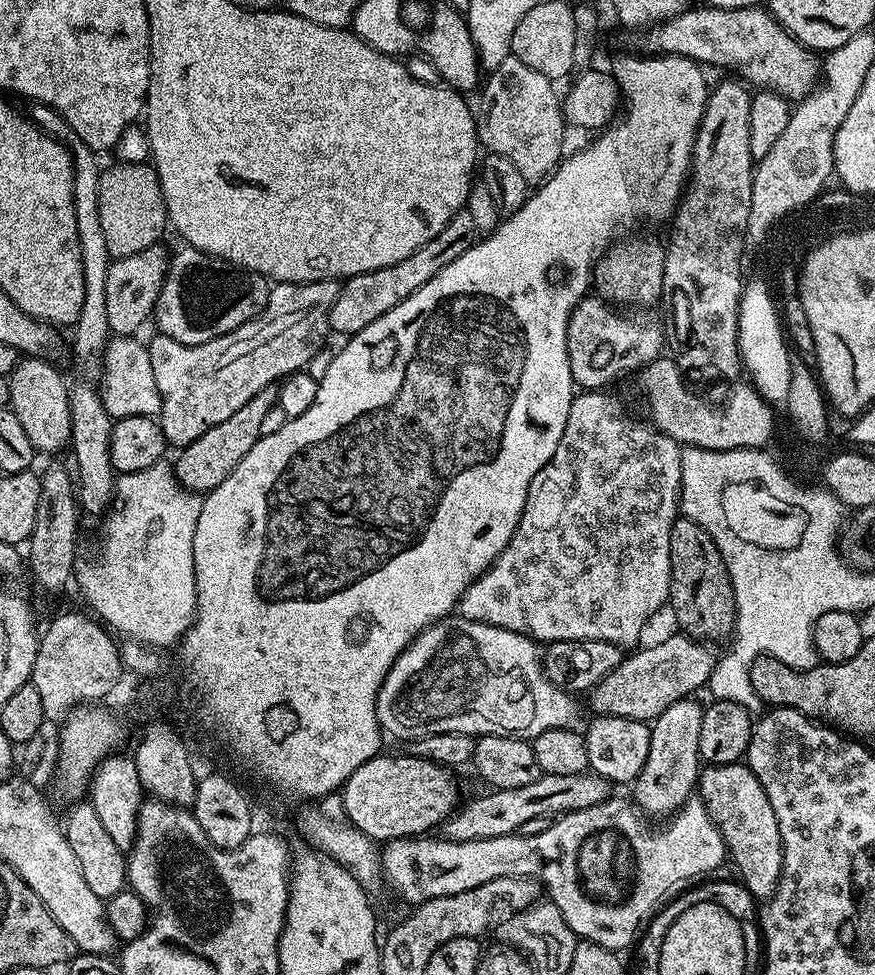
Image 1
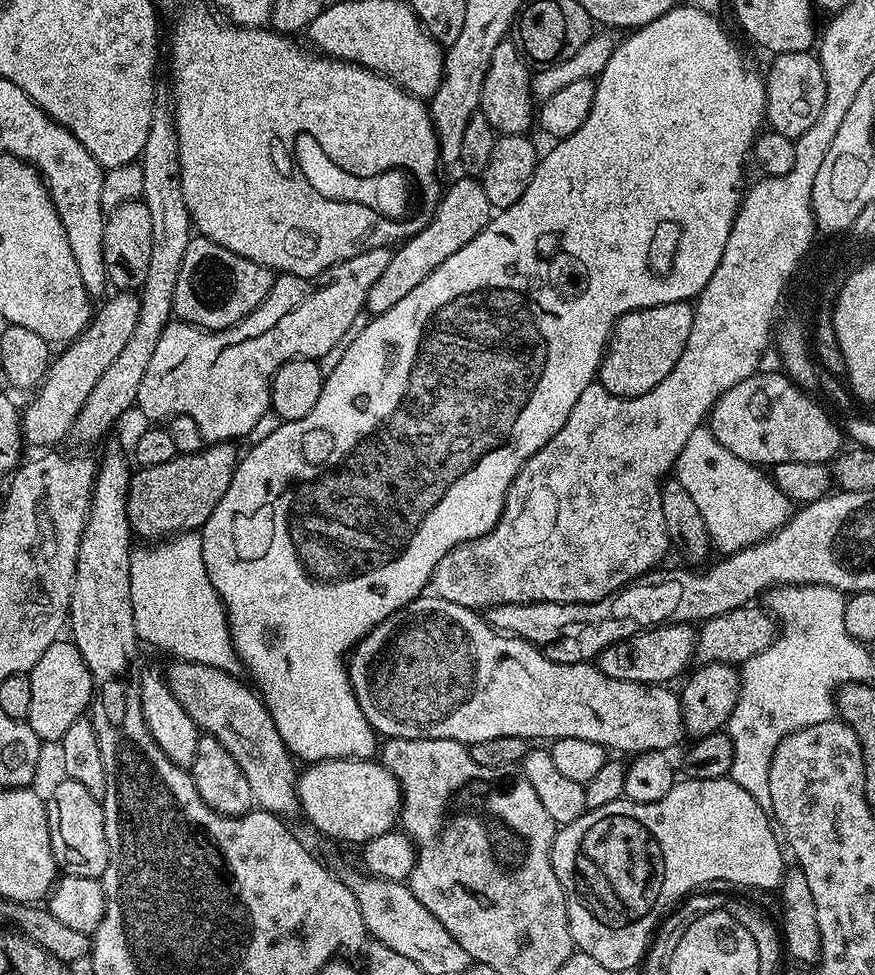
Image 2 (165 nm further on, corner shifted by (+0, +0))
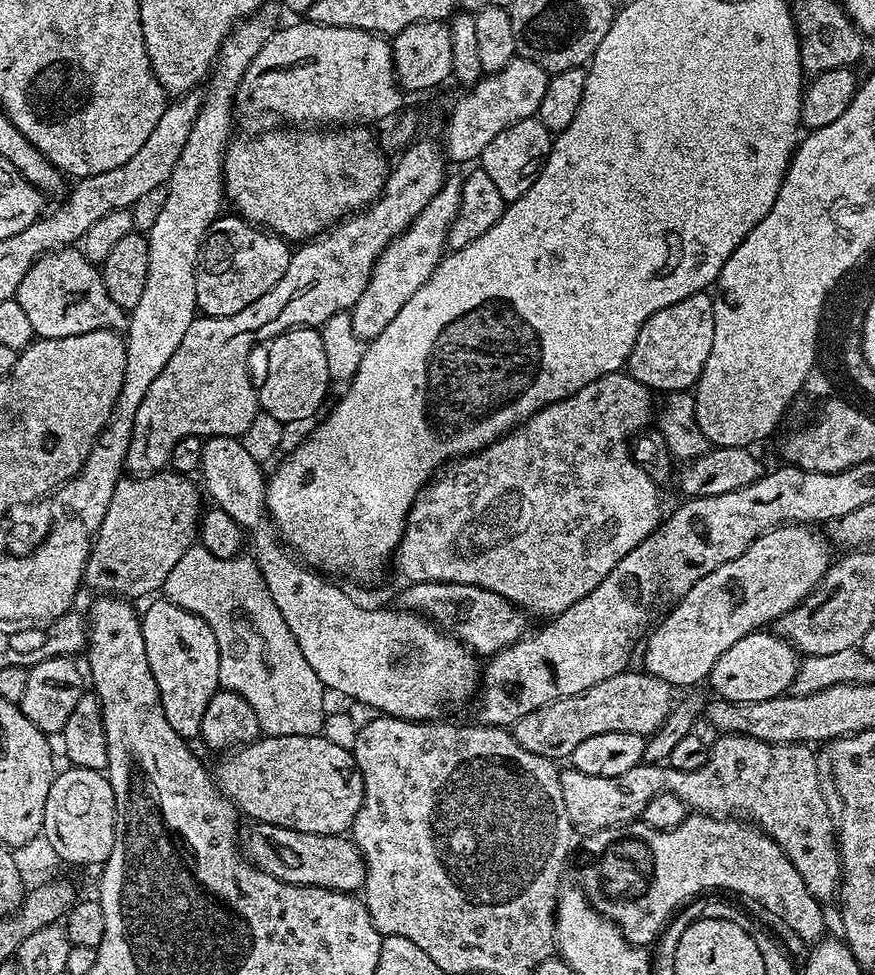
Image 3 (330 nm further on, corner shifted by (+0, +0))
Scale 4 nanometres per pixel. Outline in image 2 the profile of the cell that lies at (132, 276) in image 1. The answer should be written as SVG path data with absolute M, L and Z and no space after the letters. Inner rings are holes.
M120 290L112 295L103 301L105 304L101 308L99 305L95 309L84 332L61 351L65 352L57 360L55 357L49 363L48 372L39 388L35 389L33 396L36 397L29 402L28 409L23 409L22 431L29 445L56 446L59 440L67 437L74 426L74 418L78 418L82 406L86 406L86 398L90 398L90 390L98 386L98 378L106 374L106 366L110 366L110 362L114 362L114 358L118 358L120 351L126 347L126 342L130 342L130 334L134 334L134 326L138 326L140 297L132 290Z

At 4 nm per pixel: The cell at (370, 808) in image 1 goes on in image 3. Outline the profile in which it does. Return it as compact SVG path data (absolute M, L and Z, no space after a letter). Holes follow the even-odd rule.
M321 734L319 736L265 736L251 744L229 751L214 768L214 779L221 792L244 812L252 822L277 824L290 830L310 834L338 836L351 829L354 818L362 806L364 783L356 771L356 760L351 751L336 746Z

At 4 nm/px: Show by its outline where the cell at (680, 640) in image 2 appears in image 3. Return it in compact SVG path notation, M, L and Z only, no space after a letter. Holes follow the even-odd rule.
M785 524L782 528L770 530L742 554L738 554L734 562L726 562L718 566L718 570L710 570L706 578L694 582L694 586L690 586L690 590L686 590L686 594L671 605L663 619L647 633L648 645L644 648L643 671L662 678L677 689L684 688L680 690L700 686L696 684L703 685L714 662L718 662L718 658L722 658L722 654L726 654L734 642L746 638L751 632L767 629L782 614L794 610L794 606L798 606L820 585L830 563L830 544L816 530L807 524Z

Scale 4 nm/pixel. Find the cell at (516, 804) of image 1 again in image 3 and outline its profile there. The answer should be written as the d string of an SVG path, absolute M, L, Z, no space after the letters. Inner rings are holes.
M252 822L243 829L238 843L241 853L248 863L253 864L258 870L270 874L270 878L278 878L287 884L301 884L307 888L330 888L333 892L356 894L363 889L366 882L364 855L358 850L356 843L344 834L323 836L322 834L310 834L302 830L290 830L277 824Z

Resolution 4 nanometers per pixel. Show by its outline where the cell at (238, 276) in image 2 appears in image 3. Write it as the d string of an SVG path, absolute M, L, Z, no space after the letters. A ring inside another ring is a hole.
M221 215L210 226L207 238L200 247L198 266L196 267L196 306L206 316L229 316L238 314L238 310L246 310L250 302L258 302L266 290L274 290L286 274L286 266L290 266L293 249L289 241L283 240L276 233L267 231L257 225L248 223L239 215Z

